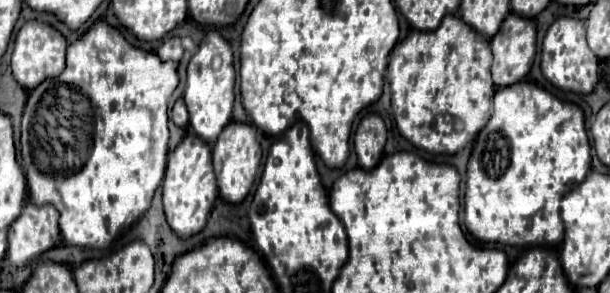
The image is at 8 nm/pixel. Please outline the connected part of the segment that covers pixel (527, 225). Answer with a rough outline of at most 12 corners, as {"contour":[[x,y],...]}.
{"contour":[[497,90],[471,150],[465,228],[555,248],[591,168],[583,110]]}

